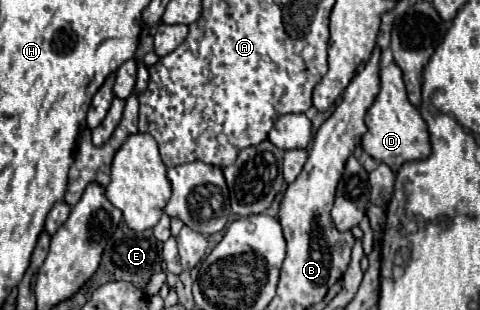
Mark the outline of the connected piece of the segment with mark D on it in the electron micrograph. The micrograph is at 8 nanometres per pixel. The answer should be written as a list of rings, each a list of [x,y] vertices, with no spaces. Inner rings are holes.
[[[396,63],[380,71],[380,93],[366,113],[366,135],[362,137],[362,149],[380,163],[386,163],[392,171],[398,171],[402,163],[426,159],[430,155],[430,139],[420,111],[408,101],[402,71]]]

